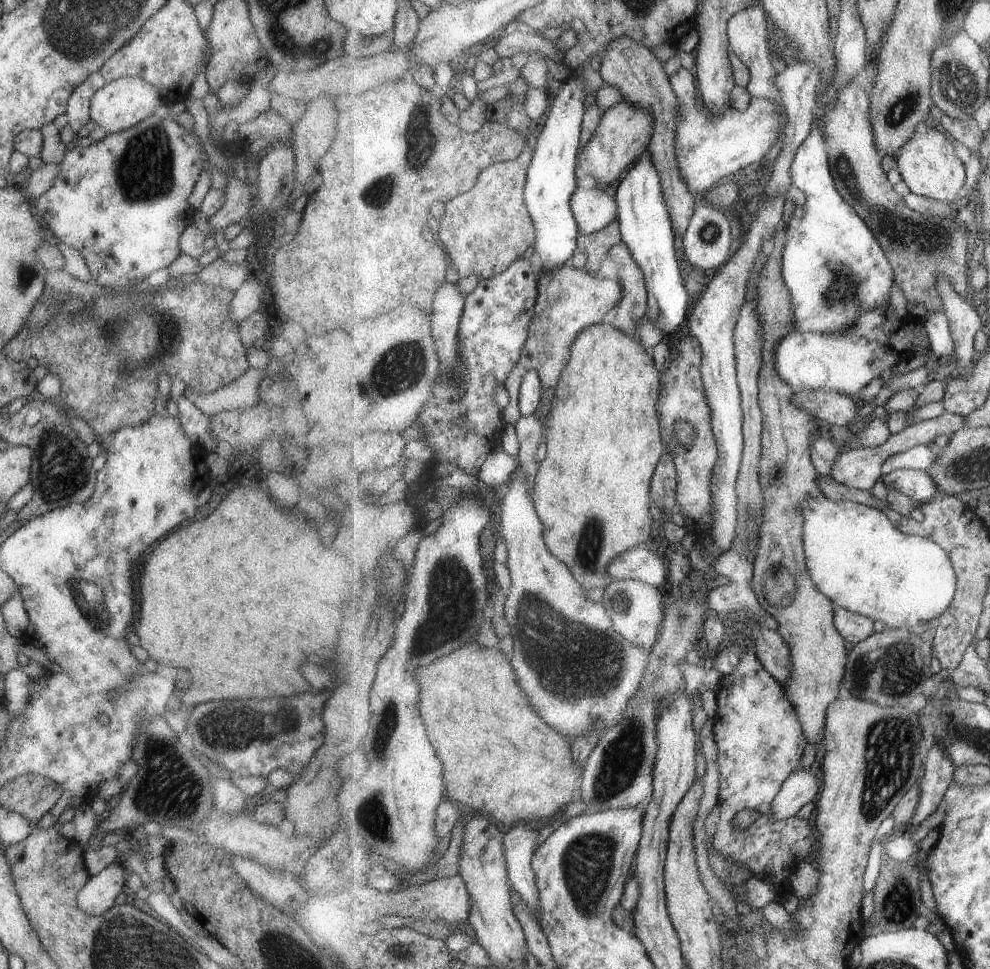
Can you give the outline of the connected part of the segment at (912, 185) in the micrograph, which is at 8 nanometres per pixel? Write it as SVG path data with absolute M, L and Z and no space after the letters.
M940 127L930 128L927 134L921 136L919 132L904 146L897 156L897 169L901 179L907 184L909 190L916 195L945 201L959 207L963 196L967 170L963 160L955 152L955 144L945 136Z

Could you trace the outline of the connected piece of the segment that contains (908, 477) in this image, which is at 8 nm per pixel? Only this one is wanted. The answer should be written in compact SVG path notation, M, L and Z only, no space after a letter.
M897 469L883 475L881 480L887 488L906 494L918 505L928 502L939 491L931 474L921 469Z

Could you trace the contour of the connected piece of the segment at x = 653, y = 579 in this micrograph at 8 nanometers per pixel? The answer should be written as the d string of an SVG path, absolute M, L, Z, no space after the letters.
M633 547L616 556L608 564L613 580L641 579L664 588L668 580L667 558L659 550Z

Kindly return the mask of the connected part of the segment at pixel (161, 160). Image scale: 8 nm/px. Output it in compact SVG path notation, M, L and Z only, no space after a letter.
M151 115L126 130L113 132L112 134L107 133L102 140L92 142L86 148L76 146L71 152L67 152L63 156L63 161L60 163L61 170L59 170L59 176L55 178L53 186L49 190L45 190L39 198L32 202L32 211L36 218L45 226L47 225L47 228L51 230L60 243L66 244L80 253L83 260L85 260L89 274L91 274L91 279L98 286L104 287L107 290L117 286L129 290L133 284L145 280L152 272L168 268L179 256L178 238L183 230L193 223L193 209L187 203L187 197L191 194L193 185L202 171L199 142L189 133L190 131L179 126L172 118L159 120Z

